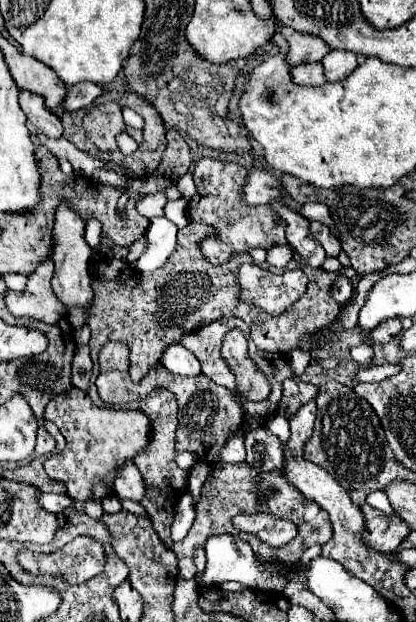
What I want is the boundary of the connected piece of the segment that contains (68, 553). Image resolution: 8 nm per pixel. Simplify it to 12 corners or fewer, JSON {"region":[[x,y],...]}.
{"region":[[83,536],[53,554],[19,552],[29,574],[85,584],[103,570],[105,550]]}

